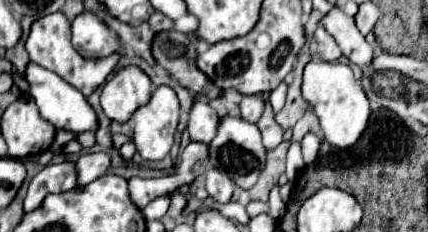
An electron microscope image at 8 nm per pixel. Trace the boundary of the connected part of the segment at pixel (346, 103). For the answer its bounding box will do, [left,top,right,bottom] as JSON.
[302,59,370,147]

